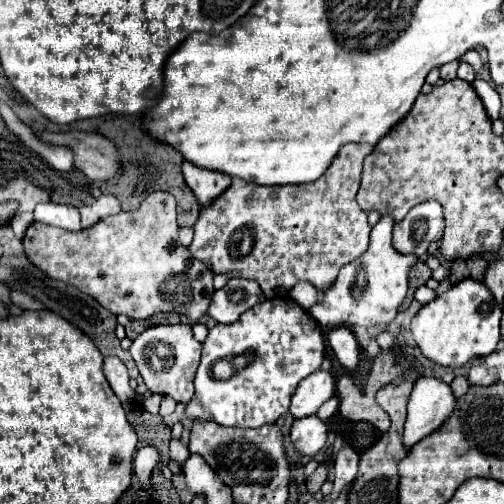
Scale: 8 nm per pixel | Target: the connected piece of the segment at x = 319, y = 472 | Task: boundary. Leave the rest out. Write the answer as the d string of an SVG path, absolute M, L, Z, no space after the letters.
M318 466L316 468L316 472L312 474L312 476L308 476L308 480L306 480L306 488L308 488L308 492L310 494L316 494L318 490L320 490L320 486L322 486L322 482L328 478L328 472L326 472L326 466Z

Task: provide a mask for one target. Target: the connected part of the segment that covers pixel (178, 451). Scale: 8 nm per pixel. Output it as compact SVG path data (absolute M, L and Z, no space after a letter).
M172 438L172 442L170 442L170 458L174 458L178 464L182 464L188 456L190 456L188 448L180 440L174 440Z

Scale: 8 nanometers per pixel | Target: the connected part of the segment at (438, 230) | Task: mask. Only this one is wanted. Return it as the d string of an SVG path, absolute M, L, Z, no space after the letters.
M424 202L412 208L406 218L394 224L392 244L402 254L416 254L418 258L426 256L426 250L432 242L438 242L444 232L442 208L438 202Z

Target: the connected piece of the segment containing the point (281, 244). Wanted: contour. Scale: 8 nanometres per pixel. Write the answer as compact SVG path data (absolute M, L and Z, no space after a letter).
M346 144L324 176L320 176L316 182L300 186L260 186L232 178L232 184L216 200L200 208L198 222L194 224L194 240L190 244L192 256L204 262L214 274L222 272L228 278L256 280L266 298L278 298L280 288L288 292L300 280L314 284L318 292L326 292L334 284L340 268L350 264L350 260L360 258L368 248L370 226L354 196L360 186L362 162L370 152L370 144Z

